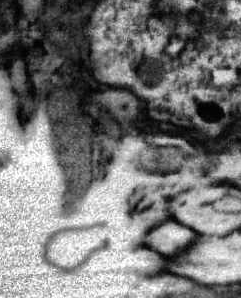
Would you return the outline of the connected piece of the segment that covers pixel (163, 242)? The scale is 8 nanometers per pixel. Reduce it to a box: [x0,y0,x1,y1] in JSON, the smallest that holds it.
[147,219,199,257]

